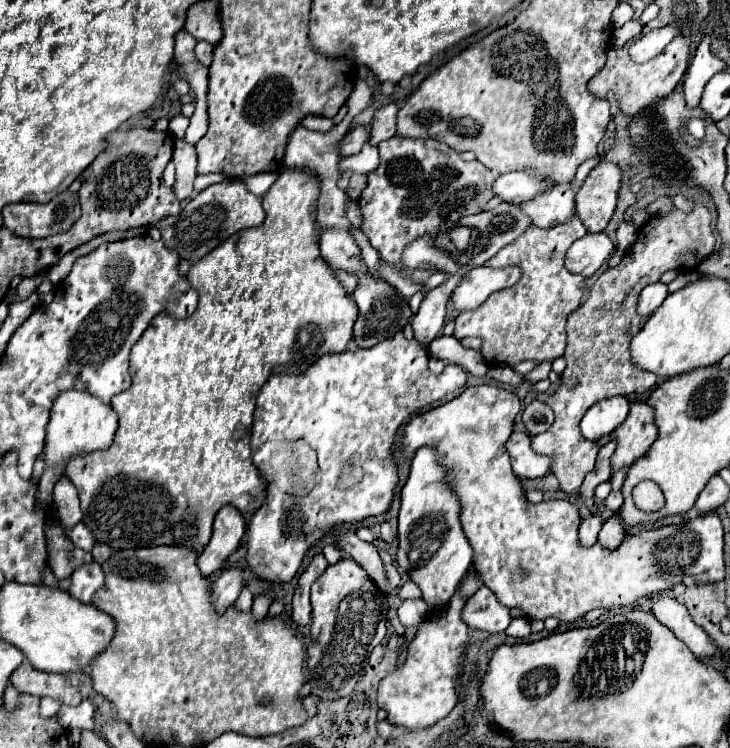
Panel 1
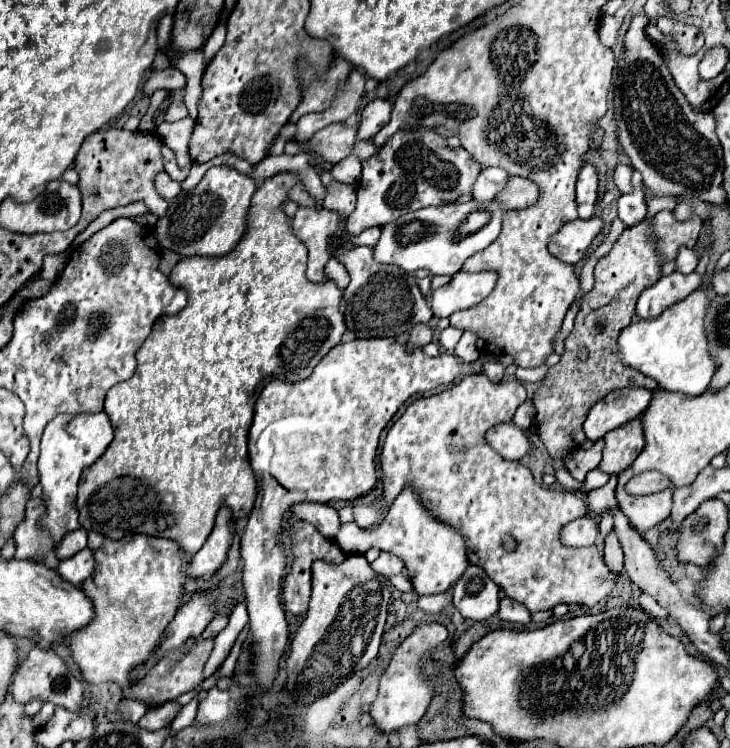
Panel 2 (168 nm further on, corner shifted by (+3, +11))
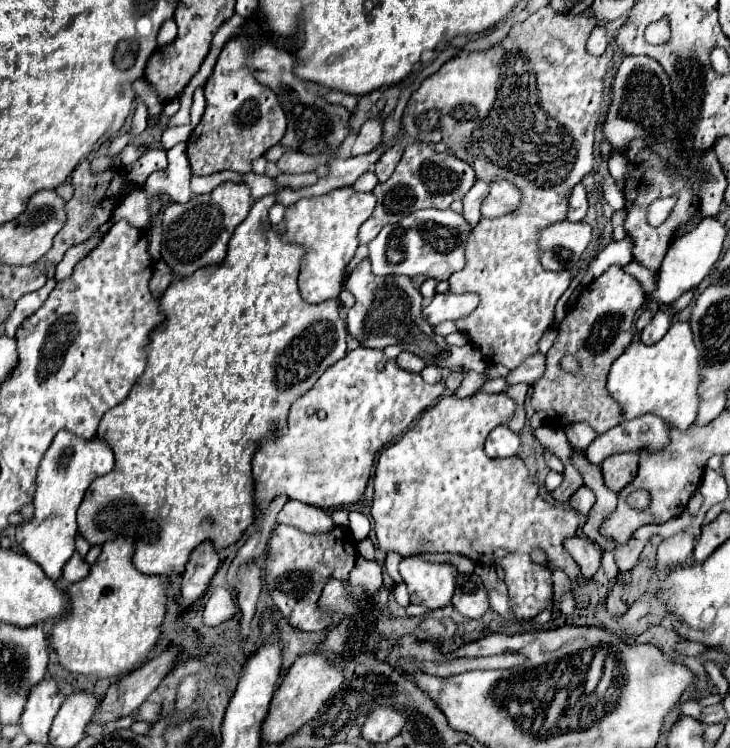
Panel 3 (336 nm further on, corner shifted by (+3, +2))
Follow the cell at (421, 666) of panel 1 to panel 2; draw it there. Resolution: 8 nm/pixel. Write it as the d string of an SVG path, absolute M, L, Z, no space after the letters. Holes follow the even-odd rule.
M420 622L412 630L412 634L398 646L386 672L380 676L378 698L374 700L374 704L370 708L370 716L374 718L374 724L382 732L392 732L406 724L418 724L418 720L424 716L424 712L432 700L432 694L434 694L434 684L432 684L432 680L428 680L422 674L422 670L418 668L418 660L426 652L432 652L440 642L444 642L446 636L448 636L448 630L444 626L440 630L422 630L422 622Z

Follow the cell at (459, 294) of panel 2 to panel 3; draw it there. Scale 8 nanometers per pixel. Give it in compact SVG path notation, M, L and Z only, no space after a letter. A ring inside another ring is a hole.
M444 293L444 295L436 295L432 299L432 303L428 307L424 307L424 319L430 325L438 325L442 321L456 321L464 315L470 315L472 309L476 309L480 303L480 297L476 293L464 293L464 295L456 295L456 293Z

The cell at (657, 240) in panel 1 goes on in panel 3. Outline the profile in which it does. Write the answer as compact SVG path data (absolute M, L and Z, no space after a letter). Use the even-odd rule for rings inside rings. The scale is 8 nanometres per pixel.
M610 265L570 307L560 321L560 335L546 355L544 377L532 385L532 407L548 415L546 423L550 427L564 429L572 423L588 423L596 433L604 433L622 421L620 405L606 389L606 375L612 361L632 341L634 319L644 301L646 293L642 285L632 275L626 275L620 265ZM566 353L574 353L580 359L582 371L578 375L560 367L560 359Z

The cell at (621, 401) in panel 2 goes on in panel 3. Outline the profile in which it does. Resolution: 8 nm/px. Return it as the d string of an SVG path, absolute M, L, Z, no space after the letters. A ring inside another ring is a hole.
M646 413L634 419L624 419L620 425L598 435L586 449L586 459L594 465L600 465L606 457L624 451L640 449L662 449L668 443L668 425L654 415Z

